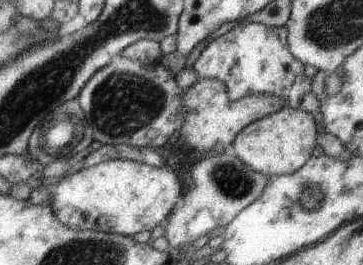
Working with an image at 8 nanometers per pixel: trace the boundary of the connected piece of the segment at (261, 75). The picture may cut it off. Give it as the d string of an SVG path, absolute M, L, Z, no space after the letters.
M259 22L239 24L225 35L211 40L193 64L201 78L219 79L227 87L232 100L253 94L277 95L286 105L301 109L307 93L312 92L312 79L305 75L305 68L290 51L286 26L269 27Z

